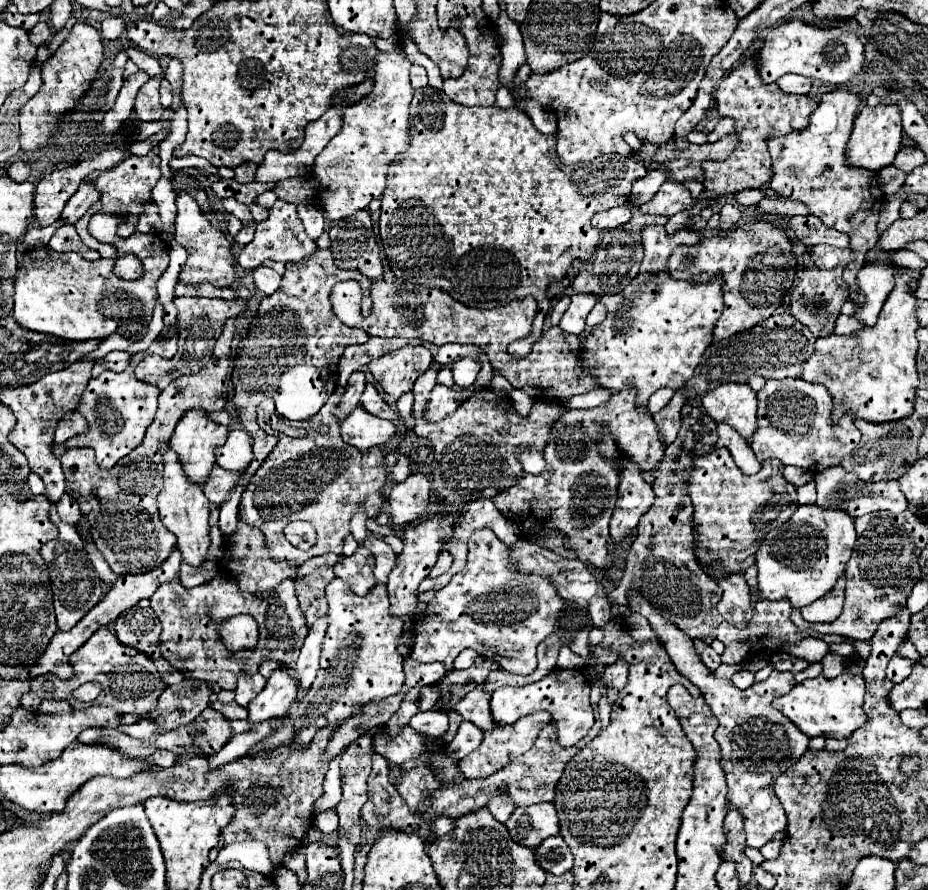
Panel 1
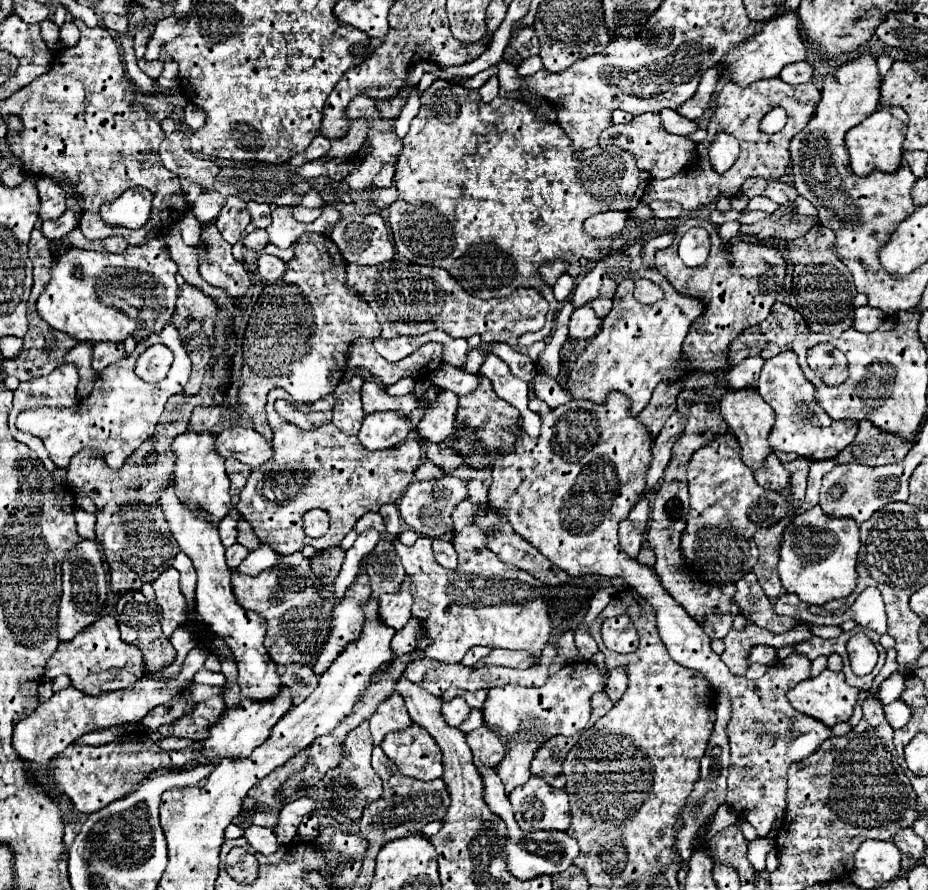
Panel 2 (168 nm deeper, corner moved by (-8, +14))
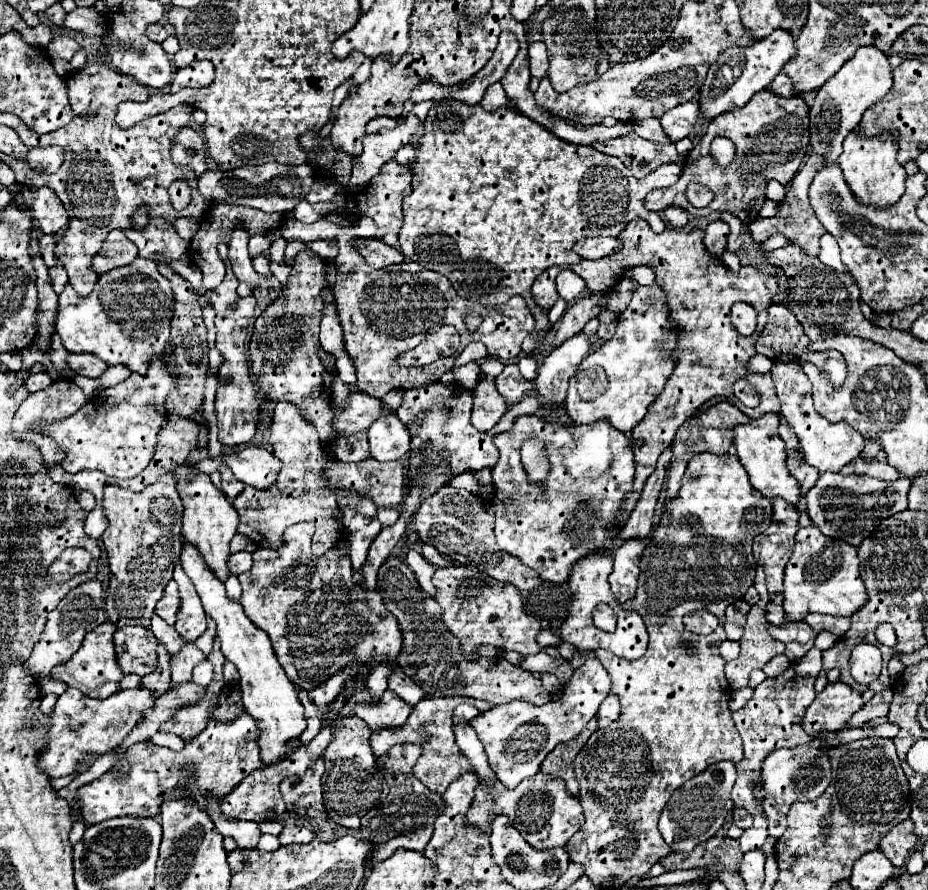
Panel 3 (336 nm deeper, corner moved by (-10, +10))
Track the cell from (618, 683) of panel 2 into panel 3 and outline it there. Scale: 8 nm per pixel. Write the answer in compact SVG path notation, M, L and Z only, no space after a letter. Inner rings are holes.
M610 694L610 696L602 702L602 706L600 706L598 714L596 714L598 726L600 726L600 728L606 728L606 726L608 726L610 722L614 722L618 716L620 716L620 704L618 704L618 698Z

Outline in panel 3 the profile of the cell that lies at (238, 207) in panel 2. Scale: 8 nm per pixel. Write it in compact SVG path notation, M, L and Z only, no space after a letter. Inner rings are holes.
M238 226L232 230L232 240L230 240L230 250L228 250L228 260L232 266L232 272L236 274L238 280L246 282L252 286L252 290L260 288L260 278L256 270L252 268L252 260L248 254L248 234L244 226Z

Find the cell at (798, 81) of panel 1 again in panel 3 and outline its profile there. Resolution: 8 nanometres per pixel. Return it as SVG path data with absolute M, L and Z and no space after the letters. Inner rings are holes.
M780 72L780 74L774 78L774 82L770 84L770 90L772 90L774 94L782 96L782 98L788 98L788 96L792 96L792 82L790 82L790 78L788 78L786 74Z

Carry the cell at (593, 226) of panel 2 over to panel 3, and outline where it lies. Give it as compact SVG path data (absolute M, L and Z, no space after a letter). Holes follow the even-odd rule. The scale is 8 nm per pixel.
M586 238L574 244L574 252L582 258L582 260L600 260L608 254L614 254L620 246L618 238Z

